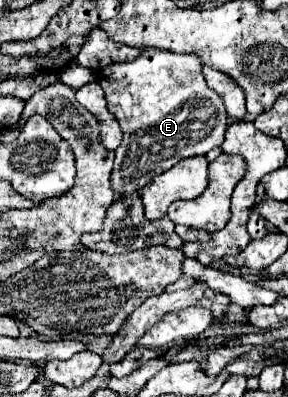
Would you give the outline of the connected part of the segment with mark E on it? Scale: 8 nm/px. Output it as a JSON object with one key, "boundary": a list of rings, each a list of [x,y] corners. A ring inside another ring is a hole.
{"boundary":[[[147,48],[133,62],[113,64],[101,70],[99,84],[105,90],[107,110],[115,114],[123,132],[123,140],[115,150],[115,166],[111,172],[111,188],[119,198],[125,198],[133,192],[141,192],[141,188],[145,188],[153,180],[153,176],[169,170],[181,158],[207,154],[211,148],[223,144],[227,130],[227,112],[217,92],[205,84],[199,56]]]}

